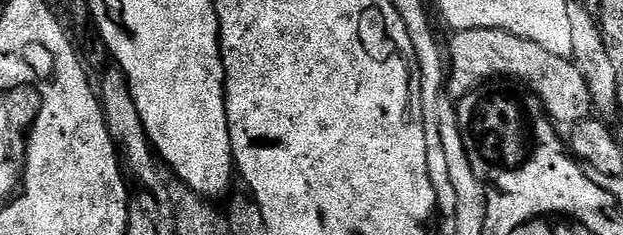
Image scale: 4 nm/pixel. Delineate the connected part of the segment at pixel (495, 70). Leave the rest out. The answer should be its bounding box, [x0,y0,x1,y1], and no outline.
[450,29,592,125]

